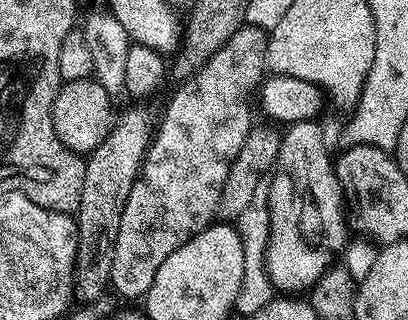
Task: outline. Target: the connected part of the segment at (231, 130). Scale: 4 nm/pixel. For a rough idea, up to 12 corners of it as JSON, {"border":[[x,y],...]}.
{"border":[[242,25],[161,115],[111,242],[108,286],[140,300],[214,222],[266,78]]}

